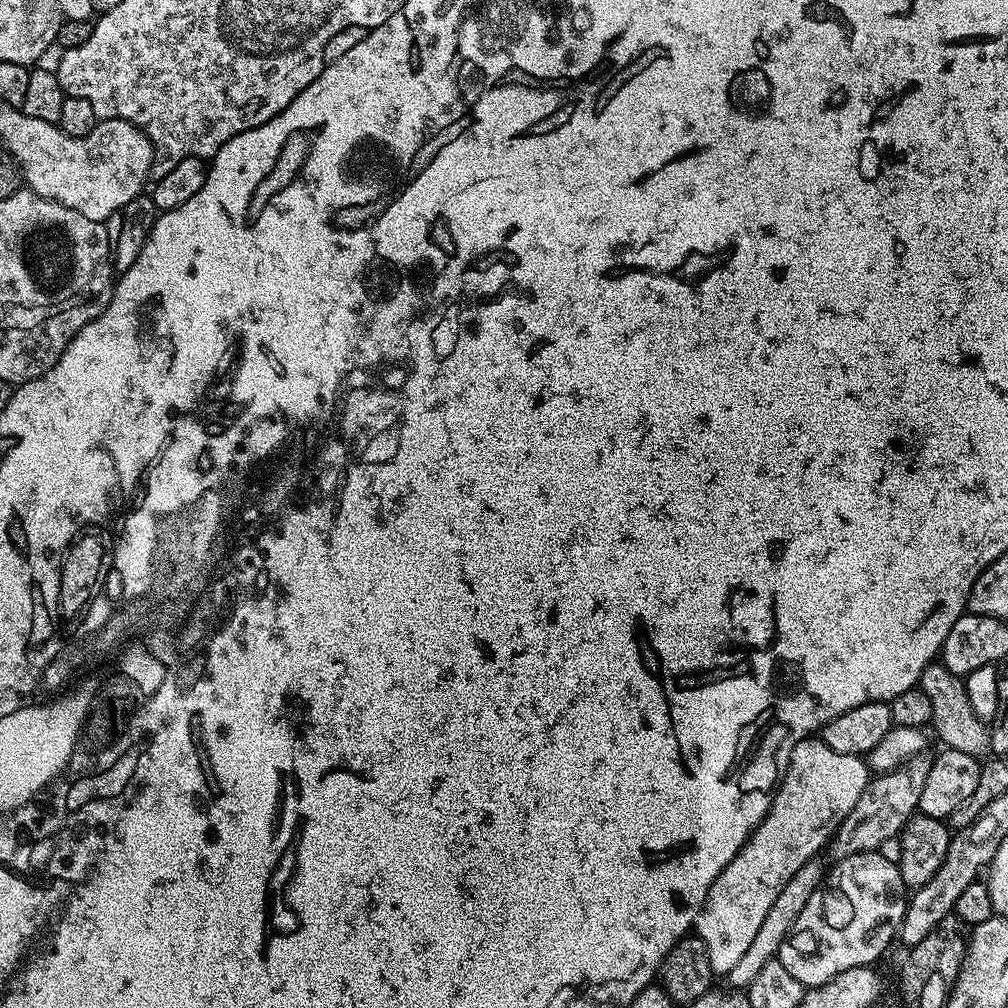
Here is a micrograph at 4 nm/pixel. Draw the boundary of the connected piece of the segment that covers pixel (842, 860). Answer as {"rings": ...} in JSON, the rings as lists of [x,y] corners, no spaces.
{"rings":[[[879,850],[874,852],[859,852],[858,854],[850,854],[849,856],[839,857],[835,861],[833,868],[829,867],[826,872],[826,878],[821,880],[820,886],[814,890],[814,894],[810,898],[810,902],[806,902],[806,906],[802,906],[802,914],[798,914],[798,918],[794,922],[794,926],[790,930],[790,934],[782,942],[778,953],[778,959],[782,962],[782,966],[786,966],[786,970],[790,970],[790,974],[794,974],[794,978],[798,978],[798,982],[802,982],[805,989],[819,988],[831,977],[842,974],[842,970],[850,970],[851,968],[863,968],[865,966],[875,965],[876,959],[891,946],[892,940],[897,939],[900,923],[908,909],[910,899],[910,889],[902,882],[902,874],[900,873],[899,863],[884,858]]]}

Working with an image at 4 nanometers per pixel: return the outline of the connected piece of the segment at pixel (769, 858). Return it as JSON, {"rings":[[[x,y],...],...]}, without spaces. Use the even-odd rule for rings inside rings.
{"rings":[[[809,738],[794,746],[764,820],[752,829],[748,841],[718,874],[696,919],[695,935],[699,936],[702,942],[706,942],[706,954],[710,954],[710,966],[717,977],[727,977],[728,972],[738,966],[742,954],[746,954],[750,942],[754,942],[758,929],[762,927],[762,921],[766,919],[770,906],[774,906],[778,894],[782,894],[782,886],[786,886],[786,882],[790,882],[790,878],[794,878],[794,874],[798,874],[798,870],[802,870],[808,860],[820,854],[816,852],[823,848],[825,851],[846,814],[854,810],[854,802],[862,798],[862,790],[866,790],[869,779],[868,765],[861,757],[838,754],[838,750],[830,750],[830,746],[826,746],[823,739]]]}

